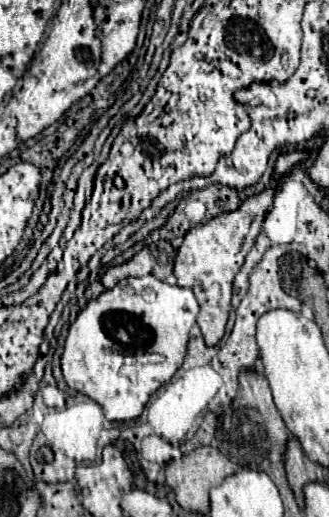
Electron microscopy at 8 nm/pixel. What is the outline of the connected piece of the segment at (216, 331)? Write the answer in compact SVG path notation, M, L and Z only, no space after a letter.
M267 187L263 193L247 197L239 205L239 209L219 213L217 217L209 219L207 223L189 229L189 233L183 239L183 245L177 249L173 273L177 277L177 285L189 287L199 301L201 311L197 315L197 323L201 327L201 333L203 333L207 345L217 345L225 333L225 323L227 323L229 309L231 309L233 277L241 269L245 255L251 251L251 247L261 231L263 219L267 215L269 207L273 205L277 191L279 189Z

